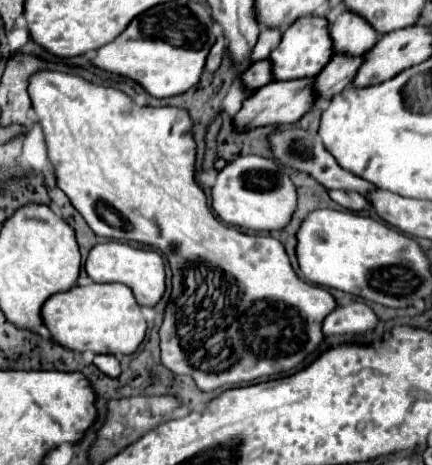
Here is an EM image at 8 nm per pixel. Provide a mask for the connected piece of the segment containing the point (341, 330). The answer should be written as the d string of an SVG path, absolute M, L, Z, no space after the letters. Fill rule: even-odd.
M364 302L338 304L322 322L322 332L332 334L364 334L376 326L378 318Z

